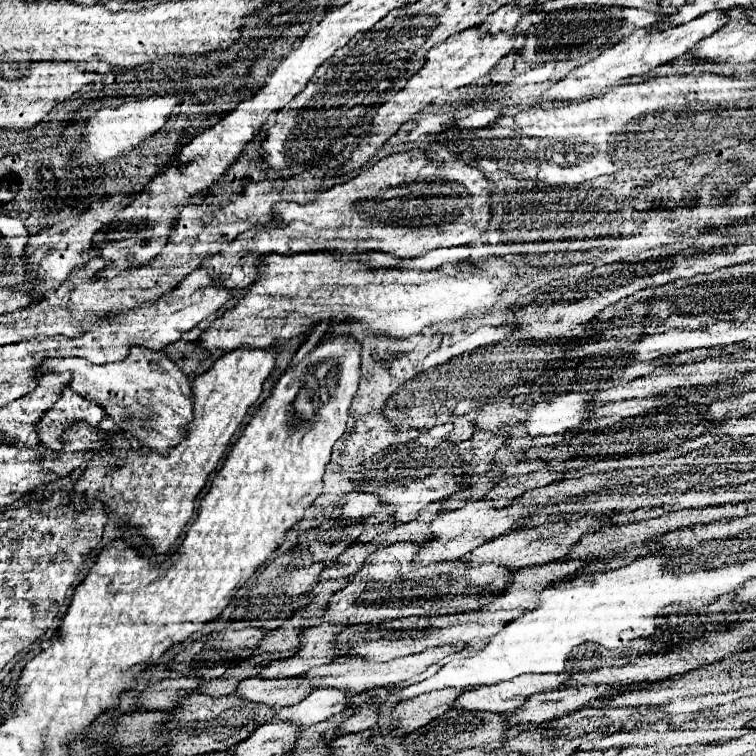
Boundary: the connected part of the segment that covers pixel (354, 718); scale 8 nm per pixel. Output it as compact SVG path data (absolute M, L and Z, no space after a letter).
M371 703L371 709L367 705L359 705L357 713L347 717L341 725L339 725L339 733L355 733L355 731L365 731L377 725L377 705L379 703Z

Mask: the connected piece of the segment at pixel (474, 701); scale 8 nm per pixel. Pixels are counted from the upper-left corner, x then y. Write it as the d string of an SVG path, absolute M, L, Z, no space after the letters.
M565 673L557 675L521 675L511 681L489 685L489 687L477 687L473 691L465 691L455 699L455 709L467 709L467 711L495 711L505 713L515 709L527 695L539 693L539 691L553 691L563 689L567 681Z

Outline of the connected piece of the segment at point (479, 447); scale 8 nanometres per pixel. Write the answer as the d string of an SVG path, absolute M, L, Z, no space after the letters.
M477 431L473 437L471 437L471 449L473 449L473 473L479 473L483 475L487 465L493 463L493 457L495 457L495 451L503 445L503 439L507 435L493 435L493 433L483 433L483 431Z

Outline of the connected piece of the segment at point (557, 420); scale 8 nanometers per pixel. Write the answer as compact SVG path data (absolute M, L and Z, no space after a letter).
M567 393L555 399L535 403L529 409L529 417L523 421L523 429L531 437L553 435L573 429L583 421L583 417L587 417L587 411L591 409L591 399L593 395Z

